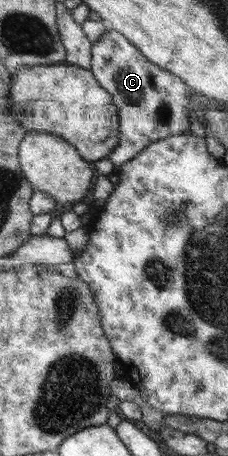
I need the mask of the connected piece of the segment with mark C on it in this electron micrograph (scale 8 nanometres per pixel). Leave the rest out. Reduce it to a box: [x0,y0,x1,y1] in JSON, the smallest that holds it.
[90,27,193,174]

